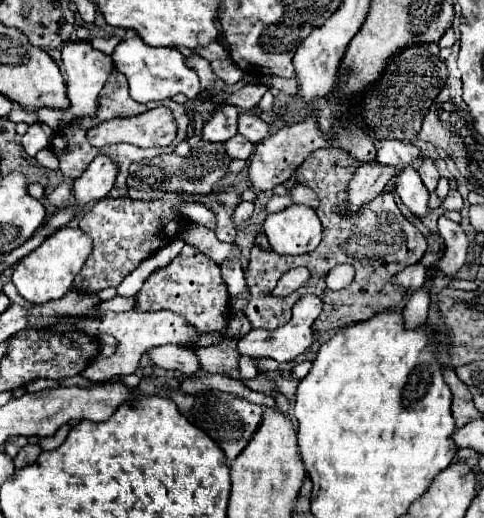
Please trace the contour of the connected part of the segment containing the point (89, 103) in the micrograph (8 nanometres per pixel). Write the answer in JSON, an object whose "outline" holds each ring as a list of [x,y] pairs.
{"outline":[[[67,40],[61,46],[61,54],[63,54],[63,64],[65,64],[65,72],[67,72],[67,98],[69,98],[69,108],[65,108],[65,112],[75,114],[75,116],[91,116],[95,114],[97,108],[97,96],[113,68],[113,60],[111,56],[95,50],[89,42],[81,42],[81,40]]]}

